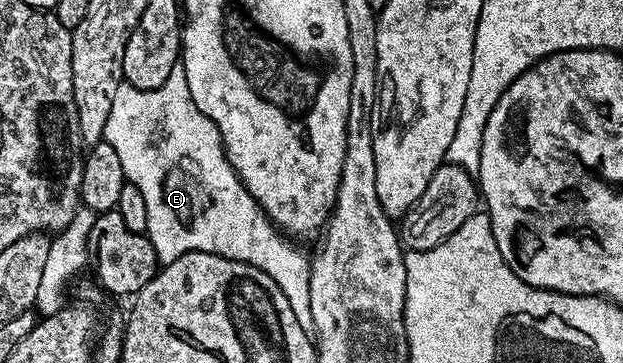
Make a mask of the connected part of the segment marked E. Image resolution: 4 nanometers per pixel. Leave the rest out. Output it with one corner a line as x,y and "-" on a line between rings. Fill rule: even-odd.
181,61
173,65
164,85
157,90
139,90
125,81
118,85
102,142
113,145
121,165
163,163
163,183
159,181
157,189
149,189
146,231
160,264
200,251
253,265
277,281
289,300
289,309
297,317
297,325
314,336
313,313
309,309
308,252
294,247
294,242
281,234
239,180
223,149
221,133
192,99

